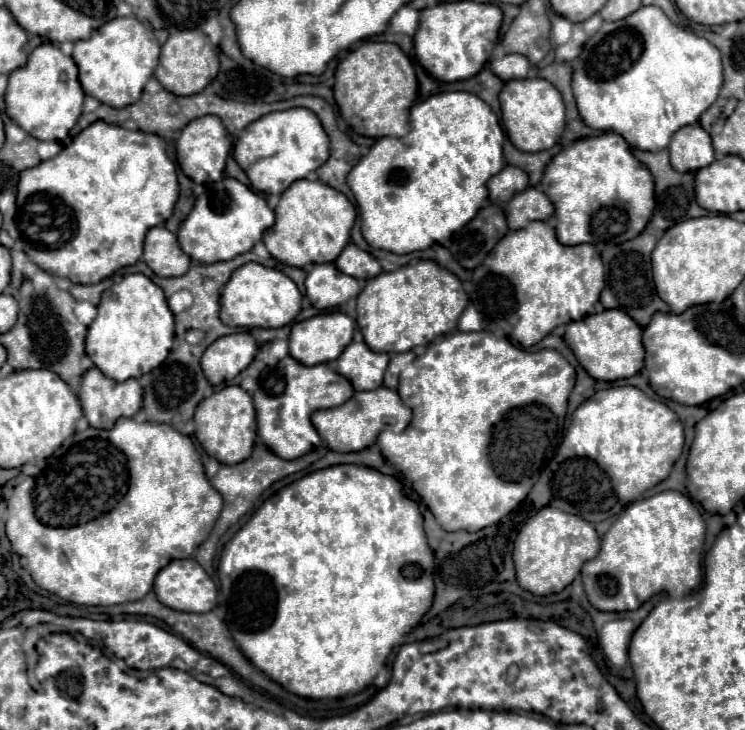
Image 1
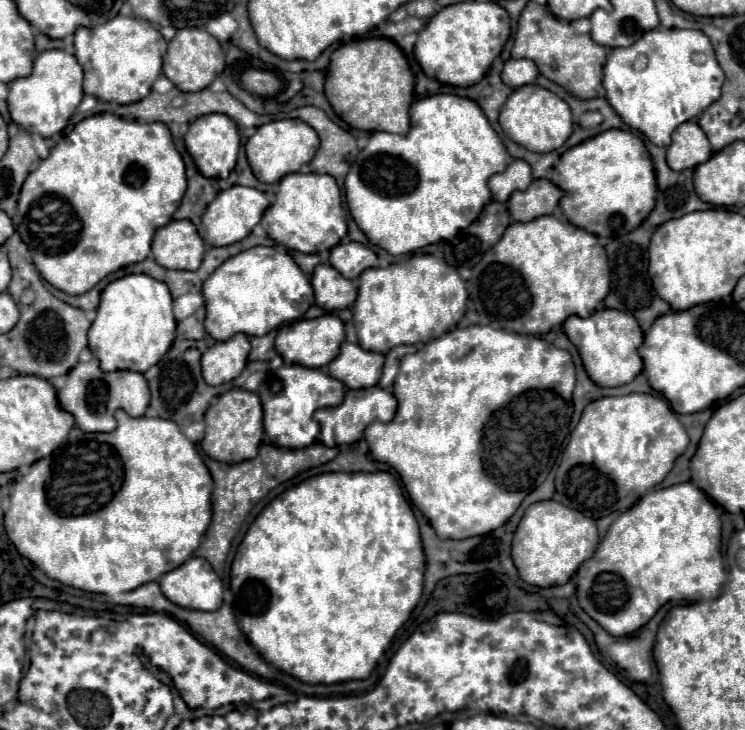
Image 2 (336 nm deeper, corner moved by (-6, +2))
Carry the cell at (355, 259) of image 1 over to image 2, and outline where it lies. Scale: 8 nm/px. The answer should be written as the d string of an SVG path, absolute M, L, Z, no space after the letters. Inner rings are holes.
M348 241L348 243L340 243L332 249L330 265L336 267L336 271L340 271L346 279L354 281L364 269L376 267L378 257L370 247L366 247L362 243Z

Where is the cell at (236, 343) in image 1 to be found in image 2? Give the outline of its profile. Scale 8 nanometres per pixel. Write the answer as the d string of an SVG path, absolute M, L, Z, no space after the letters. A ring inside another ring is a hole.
M244 333L234 335L228 341L214 343L202 355L202 375L208 385L222 385L236 379L246 367L250 353L250 341Z

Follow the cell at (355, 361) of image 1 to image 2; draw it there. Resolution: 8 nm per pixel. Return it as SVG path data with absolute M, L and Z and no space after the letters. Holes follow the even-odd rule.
M342 343L340 353L328 365L328 375L340 379L350 389L374 387L380 379L384 355L364 351L358 343Z

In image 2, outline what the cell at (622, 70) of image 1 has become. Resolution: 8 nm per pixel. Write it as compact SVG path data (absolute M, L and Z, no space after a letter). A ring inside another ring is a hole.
M652 29L642 35L632 47L618 47L612 51L608 63L604 65L604 91L626 125L644 133L654 145L668 147L672 131L684 123L696 119L708 105L720 99L724 83L724 71L720 69L716 55L712 51L710 39L696 29Z

